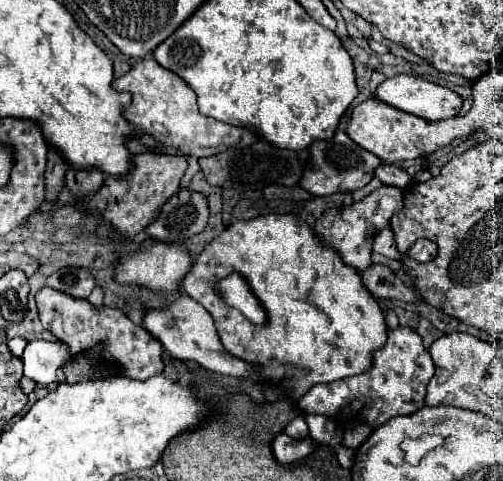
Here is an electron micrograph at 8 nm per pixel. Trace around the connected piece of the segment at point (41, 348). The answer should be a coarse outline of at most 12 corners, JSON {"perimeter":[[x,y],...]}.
{"perimeter":[[30,341],[24,377],[56,383],[56,371],[70,359],[62,341]]}

